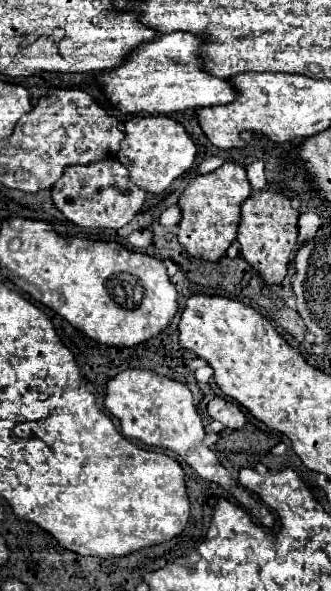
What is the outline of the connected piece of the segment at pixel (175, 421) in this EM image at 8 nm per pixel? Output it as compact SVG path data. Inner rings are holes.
M128 368L108 380L104 408L120 420L120 428L126 438L140 440L142 444L148 444L148 446L162 446L176 452L178 456L184 458L188 466L196 470L200 478L216 482L228 494L232 494L246 510L250 510L260 520L262 526L270 528L274 524L272 512L264 504L260 504L244 486L236 484L236 480L228 474L228 470L218 462L214 452L208 446L204 446L202 420L194 408L192 392L182 382L176 382L172 378L160 376L150 370Z

